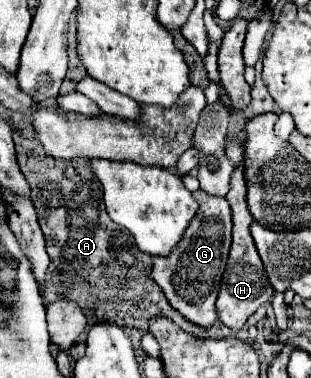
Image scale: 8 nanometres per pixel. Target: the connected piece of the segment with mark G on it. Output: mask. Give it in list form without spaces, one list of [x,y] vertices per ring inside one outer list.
[[[200,189],[192,195],[200,205],[198,213],[194,215],[172,255],[154,259],[152,279],[162,287],[170,305],[178,309],[188,321],[202,327],[210,327],[218,317],[214,303],[232,245],[232,209],[224,197],[212,197]]]

